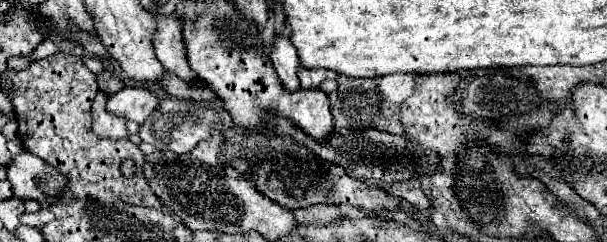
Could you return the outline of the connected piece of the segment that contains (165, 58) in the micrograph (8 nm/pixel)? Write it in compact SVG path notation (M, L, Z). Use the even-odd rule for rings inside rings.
M174 16L158 18L158 30L154 30L154 54L166 66L168 72L174 72L186 82L196 82L196 74L190 70L186 60L186 46L182 40L180 22Z

